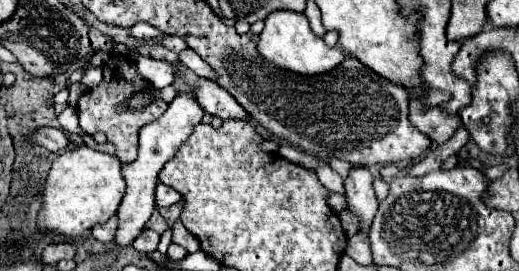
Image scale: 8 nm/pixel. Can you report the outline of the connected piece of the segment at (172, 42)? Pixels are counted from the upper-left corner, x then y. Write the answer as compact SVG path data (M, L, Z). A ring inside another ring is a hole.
M163 36L163 38L155 38L155 40L157 40L157 44L173 50L173 52L177 52L177 54L187 48L187 42L185 42L183 38L179 38L179 36Z

